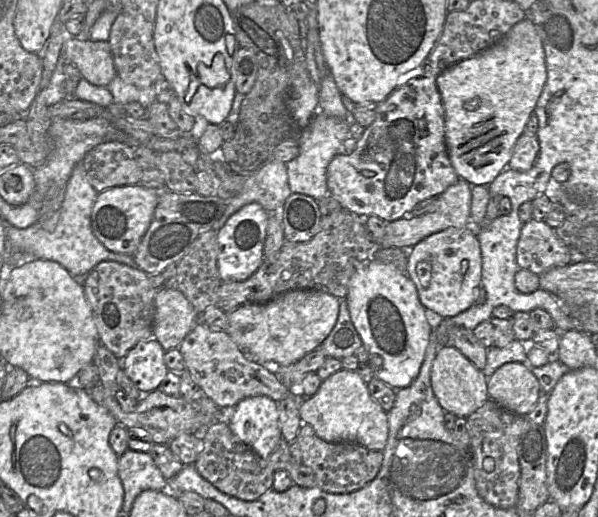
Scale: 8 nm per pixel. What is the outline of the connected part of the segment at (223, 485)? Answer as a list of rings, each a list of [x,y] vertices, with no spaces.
[[[212,423],[201,433],[203,442],[194,467],[198,473],[221,492],[245,501],[253,501],[273,489],[274,472],[284,469],[289,472],[293,483],[304,487],[315,487],[316,478],[311,468],[296,462],[289,451],[289,443],[282,437],[274,451],[266,458],[259,456],[242,442],[227,423]]]

